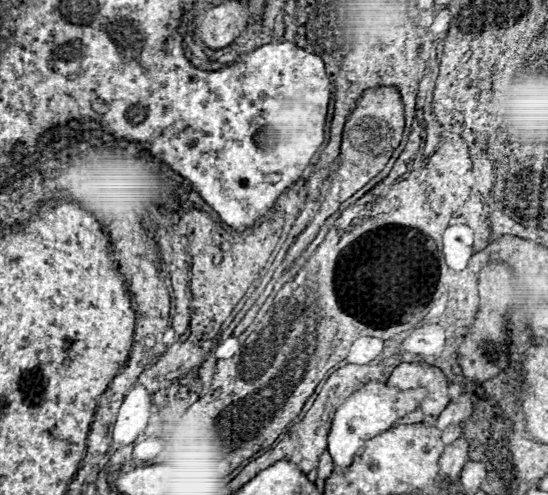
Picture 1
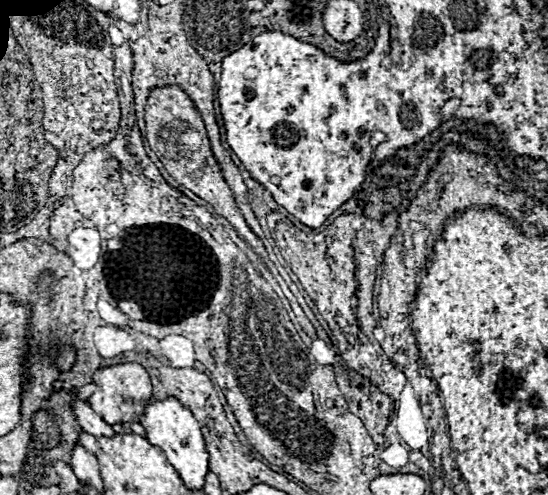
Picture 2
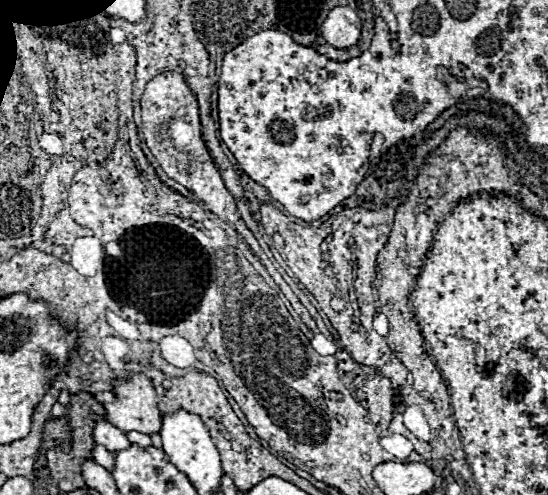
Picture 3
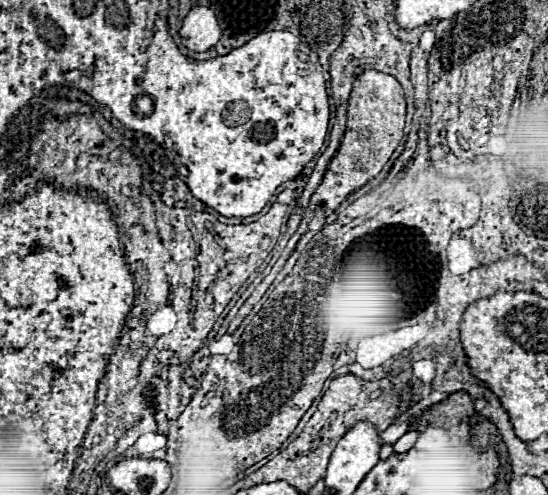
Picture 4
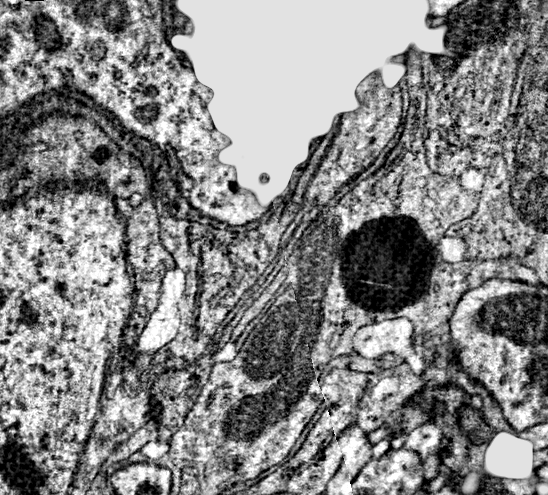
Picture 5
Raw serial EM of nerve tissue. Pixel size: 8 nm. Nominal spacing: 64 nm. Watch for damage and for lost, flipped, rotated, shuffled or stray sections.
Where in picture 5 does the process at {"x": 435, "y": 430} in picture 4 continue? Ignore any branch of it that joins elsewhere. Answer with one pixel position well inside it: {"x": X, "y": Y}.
{"x": 425, "y": 438}

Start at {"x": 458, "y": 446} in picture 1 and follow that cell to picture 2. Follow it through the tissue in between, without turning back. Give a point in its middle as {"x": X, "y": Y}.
{"x": 84, "y": 465}

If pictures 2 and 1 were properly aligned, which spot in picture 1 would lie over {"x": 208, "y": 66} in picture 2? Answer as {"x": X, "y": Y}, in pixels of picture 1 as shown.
{"x": 336, "y": 67}

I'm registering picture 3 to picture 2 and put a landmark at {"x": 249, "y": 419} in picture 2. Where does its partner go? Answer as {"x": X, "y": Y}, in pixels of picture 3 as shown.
{"x": 256, "y": 412}

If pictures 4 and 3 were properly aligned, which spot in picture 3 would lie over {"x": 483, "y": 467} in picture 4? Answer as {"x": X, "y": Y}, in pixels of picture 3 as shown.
{"x": 64, "y": 467}

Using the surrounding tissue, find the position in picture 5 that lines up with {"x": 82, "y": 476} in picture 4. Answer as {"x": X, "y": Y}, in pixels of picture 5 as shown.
{"x": 85, "y": 486}

